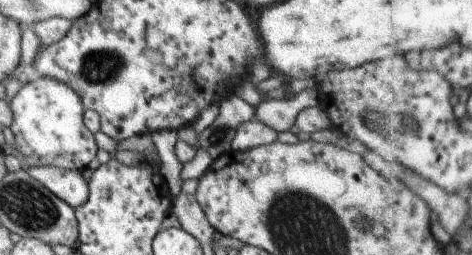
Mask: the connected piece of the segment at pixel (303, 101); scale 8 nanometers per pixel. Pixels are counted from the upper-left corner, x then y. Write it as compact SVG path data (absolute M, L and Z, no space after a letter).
M305 89L302 93L285 99L265 99L254 107L254 117L268 125L276 133L295 130L296 118L302 109L319 105L316 89Z

